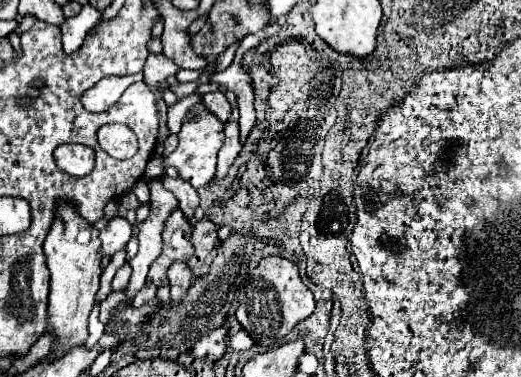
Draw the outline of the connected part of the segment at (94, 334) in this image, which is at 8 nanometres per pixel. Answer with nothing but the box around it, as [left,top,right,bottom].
[85,302,103,350]

